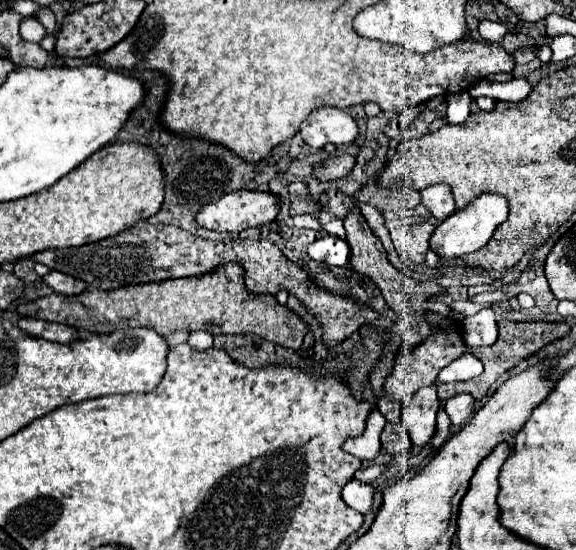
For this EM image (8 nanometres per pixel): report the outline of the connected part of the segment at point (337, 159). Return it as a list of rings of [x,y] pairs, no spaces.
[[[342,154],[342,156],[330,156],[328,160],[320,162],[314,168],[314,176],[320,182],[332,182],[332,180],[340,180],[346,178],[354,168],[354,156],[350,154]]]

